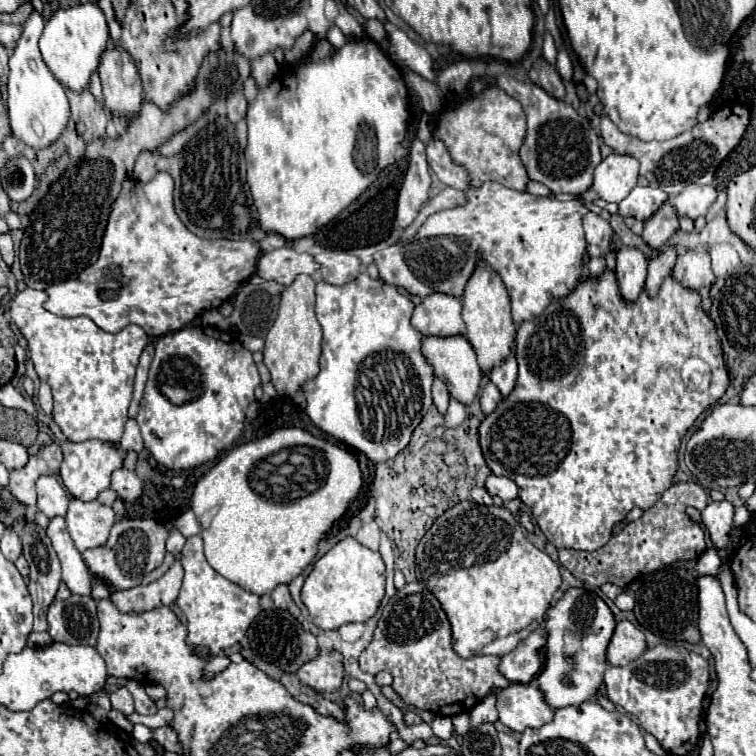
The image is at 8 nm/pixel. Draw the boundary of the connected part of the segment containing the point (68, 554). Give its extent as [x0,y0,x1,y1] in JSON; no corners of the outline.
[46,516,90,596]

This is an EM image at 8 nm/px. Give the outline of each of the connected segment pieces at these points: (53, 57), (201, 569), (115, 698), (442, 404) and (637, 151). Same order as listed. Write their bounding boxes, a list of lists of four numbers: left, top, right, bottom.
[[40,4,108,90],[176,536,260,658],[110,686,134,716],[432,378,450,414],[600,104,750,186]]

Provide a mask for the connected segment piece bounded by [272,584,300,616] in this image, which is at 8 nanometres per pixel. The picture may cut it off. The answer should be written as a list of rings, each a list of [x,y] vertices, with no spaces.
[[[280,584],[280,586],[276,586],[276,588],[274,588],[274,592],[272,592],[272,600],[274,600],[276,608],[288,610],[292,616],[298,616],[298,614],[300,614],[298,606],[294,604],[294,600],[292,600],[292,596],[290,596],[288,584]]]

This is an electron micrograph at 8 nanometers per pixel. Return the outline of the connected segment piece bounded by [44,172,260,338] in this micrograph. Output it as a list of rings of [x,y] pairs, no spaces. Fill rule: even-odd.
[[[158,172],[146,184],[126,178],[120,196],[112,204],[98,260],[82,270],[78,278],[50,286],[46,290],[48,302],[44,308],[56,316],[88,316],[104,332],[120,332],[128,324],[138,324],[150,338],[160,338],[184,328],[202,310],[218,308],[224,300],[232,297],[238,287],[256,272],[258,256],[258,242],[252,242],[250,248],[248,240],[204,240],[192,234],[174,210],[174,182],[170,174]],[[112,270],[118,270],[118,276],[112,278]]]

